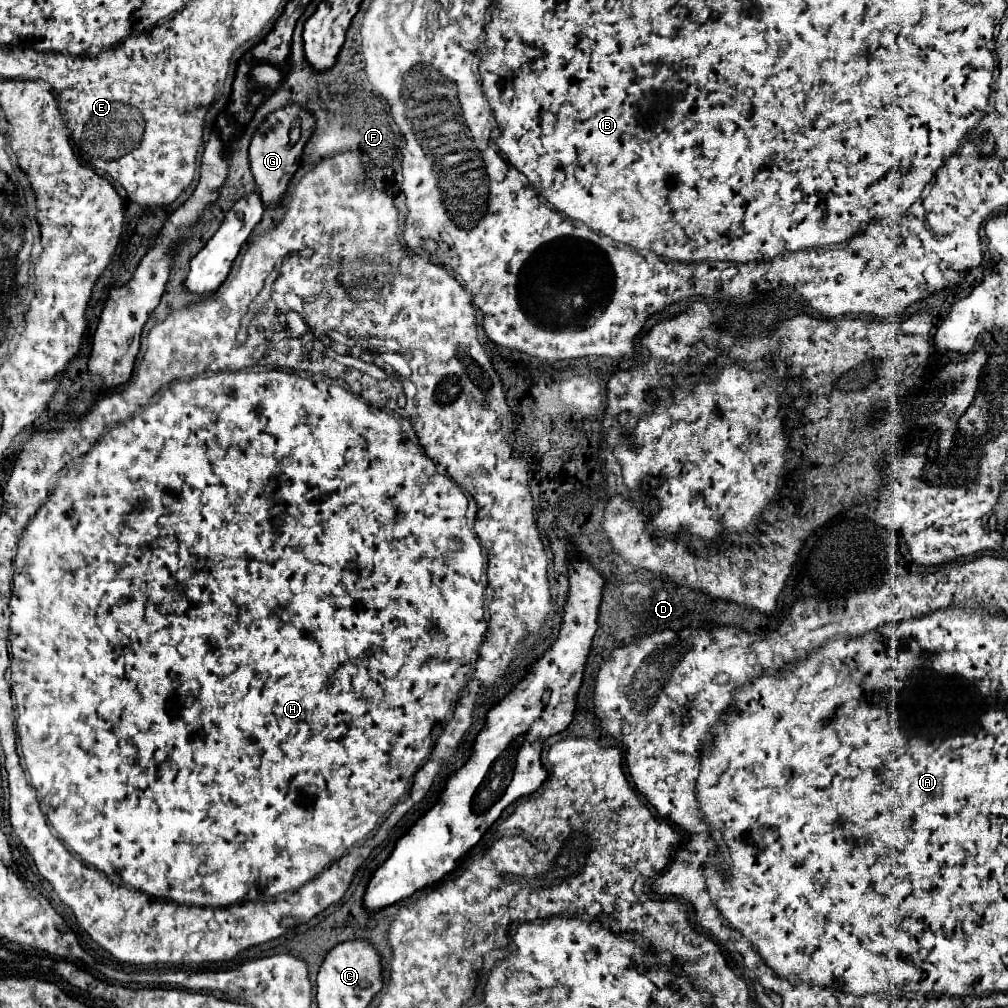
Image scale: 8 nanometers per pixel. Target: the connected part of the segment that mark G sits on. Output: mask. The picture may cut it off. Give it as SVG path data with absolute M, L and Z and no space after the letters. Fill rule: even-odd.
M287 106L287 108L281 108L277 112L269 114L267 120L257 128L257 132L251 140L251 146L249 146L249 162L251 162L251 172L253 172L253 178L257 184L257 192L263 200L265 208L277 206L281 202L281 198L285 196L287 184L299 168L301 152L313 132L313 126L315 126L315 118L309 112L305 112L299 106ZM297 118L301 120L301 138L295 146L289 146L289 132L291 132L291 126Z

